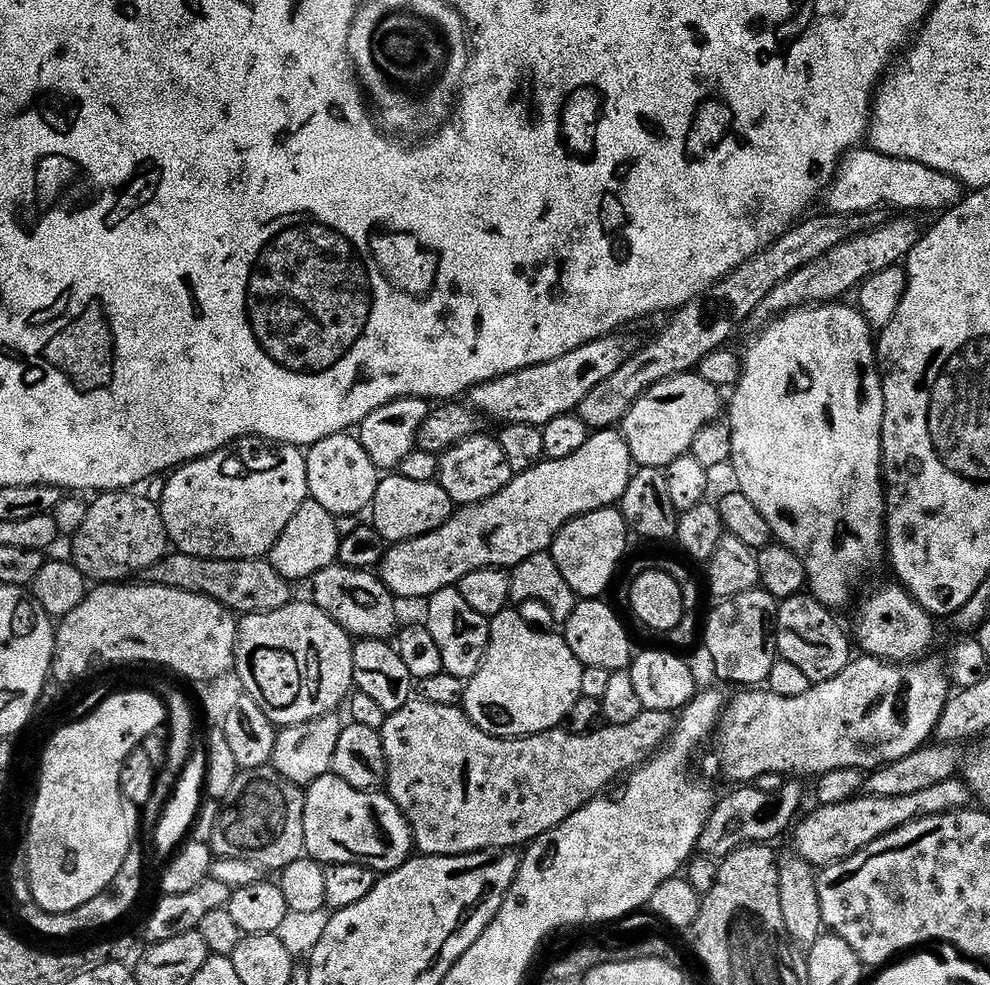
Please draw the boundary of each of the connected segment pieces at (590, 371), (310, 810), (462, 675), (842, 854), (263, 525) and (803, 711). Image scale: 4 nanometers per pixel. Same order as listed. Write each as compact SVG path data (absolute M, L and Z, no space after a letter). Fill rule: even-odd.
M620 334L603 336L591 340L589 344L578 346L578 350L570 350L570 354L562 354L562 358L554 358L550 362L542 362L538 366L523 368L484 384L475 384L466 393L466 400L478 412L483 412L489 421L501 420L501 425L532 424L543 426L549 424L567 412L575 413L580 407L582 398L598 386L598 382L610 378L618 366L628 361L634 351L634 344L623 340Z
M333 774L319 777L304 793L304 851L323 866L360 860L360 793Z
M459 587L438 590L426 600L428 620L426 626L434 634L434 642L442 654L444 672L465 682L480 669L488 645L489 617L483 616L466 602Z
M952 777L946 782L935 783L918 794L905 794L902 798L878 798L857 794L841 804L820 804L809 816L799 817L794 828L797 848L795 851L813 869L823 870L831 864L858 854L858 850L898 830L898 826L906 826L918 818L938 813L961 811L969 805L967 802L971 801L971 798L971 792L963 779Z
M242 436L200 460L180 465L164 482L164 493L158 496L158 507L171 547L177 552L211 560L259 560L267 557L282 530L286 530L290 518L294 518L298 506L309 499L305 453L297 445L274 444L255 436Z
M861 655L859 658L853 659L848 663L842 670L842 674L838 674L821 684L813 683L812 688L806 690L806 694L802 694L799 698L778 698L778 694L767 690L740 690L737 692L740 693L733 700L729 699L727 701L721 715L718 725L718 735L715 737L715 740L717 739L716 748L720 751L720 764L724 767L724 772L730 779L740 780L736 782L755 782L760 775L776 773L780 773L785 778L804 778L800 776L819 778L826 775L827 772L842 770L843 768L871 770L873 768L881 768L884 764L889 764L890 762L898 762L898 758L906 758L906 754L914 754L914 750L925 747L933 739L936 727L938 726L939 716L942 714L943 708L950 697L950 680L946 675L945 669L941 665L939 668L932 661L932 658L924 658L919 662L896 663L878 660L875 656Z

